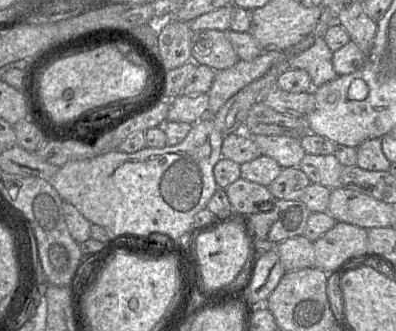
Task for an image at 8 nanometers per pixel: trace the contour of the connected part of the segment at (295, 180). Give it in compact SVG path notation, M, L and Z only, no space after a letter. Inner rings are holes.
M286 167L267 188L276 199L301 201L305 188L310 184L299 167Z

